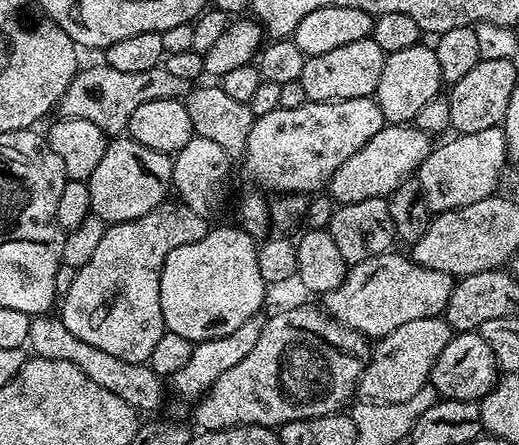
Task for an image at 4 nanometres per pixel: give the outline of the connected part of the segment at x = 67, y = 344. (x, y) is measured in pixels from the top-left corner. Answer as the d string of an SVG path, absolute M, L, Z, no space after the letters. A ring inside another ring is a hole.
M33 316L28 345L35 356L62 359L66 363L74 363L78 367L78 371L82 371L82 375L94 379L94 383L98 383L98 387L106 387L106 391L118 395L118 399L130 403L130 407L134 407L137 411L156 409L164 401L165 378L159 377L147 363L126 363L126 359L117 359L107 351L100 350L99 347L90 347L90 343L82 343L82 339L78 339L78 335L72 334L66 328L66 323L62 323L59 316Z

